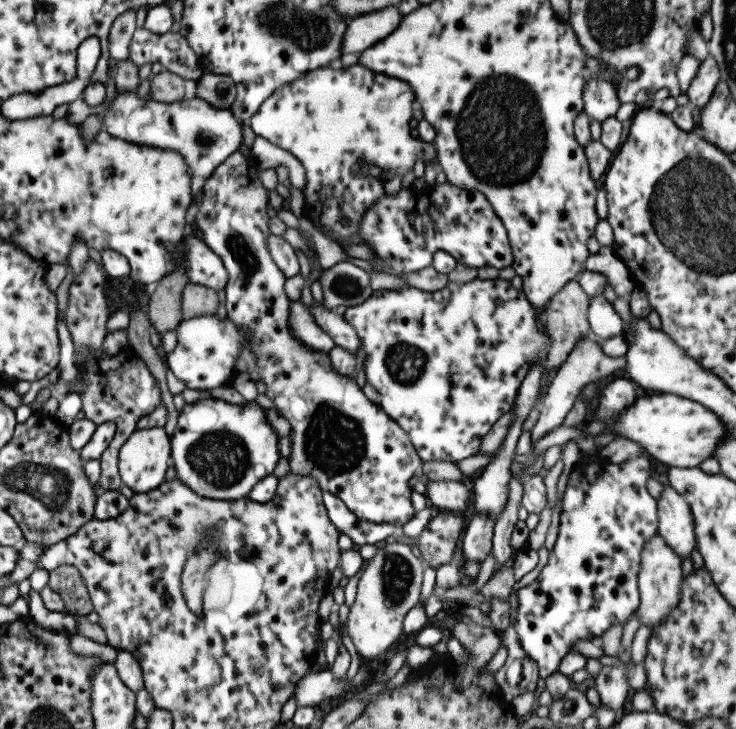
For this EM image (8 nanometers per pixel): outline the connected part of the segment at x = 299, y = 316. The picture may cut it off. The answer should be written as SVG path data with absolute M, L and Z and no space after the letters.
M291 301L289 325L295 337L315 351L328 353L336 345L334 339L315 323L311 312L300 301Z

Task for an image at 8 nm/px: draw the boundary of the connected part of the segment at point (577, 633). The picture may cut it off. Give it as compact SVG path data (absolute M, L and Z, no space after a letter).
M636 456L636 458L631 457L630 460L620 464L610 463L602 458L593 463L579 463L569 474L566 490L562 498L562 512L557 540L554 550L552 550L550 558L548 558L548 564L540 570L540 574L531 584L520 588L516 592L518 608L516 610L514 630L525 653L531 656L531 659L537 664L540 678L546 678L558 672L562 657L574 650L573 646L578 640L594 640L596 636L600 637L606 630L610 630L614 624L624 624L632 614L637 612L640 604L637 578L640 564L642 564L642 547L647 540L650 540L652 536L658 533L659 529L657 500L652 498L647 490L647 481L652 478L650 470L652 470L650 460L644 456Z

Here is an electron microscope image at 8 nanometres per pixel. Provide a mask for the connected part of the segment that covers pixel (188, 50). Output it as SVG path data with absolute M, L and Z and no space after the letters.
M138 27L129 46L129 59L136 66L160 62L165 71L185 80L198 81L205 73L199 56L179 32L168 31L159 35Z

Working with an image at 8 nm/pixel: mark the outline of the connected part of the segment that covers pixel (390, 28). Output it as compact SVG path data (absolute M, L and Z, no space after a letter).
M386 7L380 11L363 14L347 24L342 39L341 52L362 52L392 34L402 23L403 14L397 7Z

